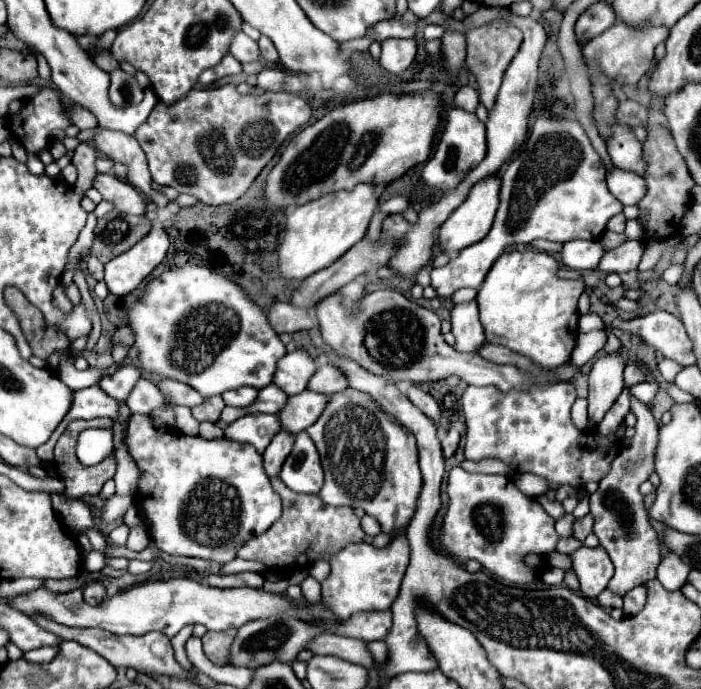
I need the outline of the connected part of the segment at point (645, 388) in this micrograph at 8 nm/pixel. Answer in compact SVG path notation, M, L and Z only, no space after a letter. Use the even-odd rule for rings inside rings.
M653 381L653 383L639 383L639 385L633 385L631 389L629 389L639 401L645 401L647 405L653 401L653 397L655 397L655 393L657 393L657 383Z

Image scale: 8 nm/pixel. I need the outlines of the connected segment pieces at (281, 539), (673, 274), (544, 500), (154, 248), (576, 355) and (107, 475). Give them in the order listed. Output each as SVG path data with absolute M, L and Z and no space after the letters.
M279 477L271 479L271 485L283 501L283 513L263 535L247 541L239 549L237 557L255 559L265 563L267 567L293 569L293 567L309 565L309 561L315 563L319 557L329 559L329 555L343 549L343 545L363 541L363 529L359 525L359 517L355 517L351 507L333 507L333 505L325 505L319 499L319 495L295 493L289 487L285 487Z
M683 264L672 265L665 270L662 280L664 280L665 282L667 282L670 285L675 285L681 279L683 271L684 271Z
M545 494L537 496L536 499L543 506L545 511L547 511L547 513L555 520L558 520L565 515L565 510L561 502L557 500L551 501Z
M159 223L153 225L149 237L137 243L129 253L121 253L105 265L105 283L113 295L129 295L139 283L163 261L169 249L169 237Z
M604 330L591 331L591 333L587 333L587 335L579 335L571 361L579 363L579 367L585 365L589 359L595 357L595 353L597 353L605 343L607 343L607 335Z
M111 419L73 421L73 423L69 423L69 427L65 429L65 433L59 437L59 441L57 441L57 445L55 445L55 451L53 451L53 455L55 455L55 459L53 459L53 467L57 469L57 473L61 475L61 479L63 479L63 483L65 483L65 495L67 495L67 497L79 499L79 497L83 497L83 495L99 495L103 483L109 481L109 479L115 475L115 467L117 467L117 463L115 463L115 457L113 457L113 455L107 457L105 461L101 461L99 465L93 465L93 467L85 467L85 465L81 465L81 461L79 461L77 455L75 455L75 443L77 443L77 437L79 437L81 431L91 429L91 427L111 427L111 425L113 425Z

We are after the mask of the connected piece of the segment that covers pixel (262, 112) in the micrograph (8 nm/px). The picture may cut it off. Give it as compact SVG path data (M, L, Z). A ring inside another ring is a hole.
M235 85L215 89L193 87L177 103L157 103L149 121L137 129L137 141L147 155L151 177L179 193L195 195L207 205L237 201L275 157L285 139L311 117L311 107L299 95L241 95Z

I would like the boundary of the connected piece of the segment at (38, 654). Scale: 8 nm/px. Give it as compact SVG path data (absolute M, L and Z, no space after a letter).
M41 647L41 649L25 653L25 659L33 661L33 663L47 663L47 661L51 661L57 655L57 649L59 647Z

